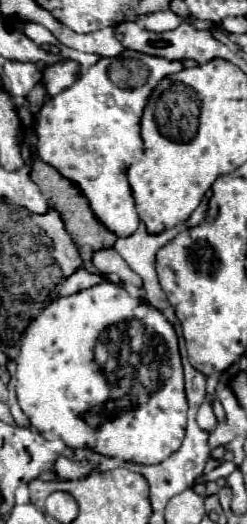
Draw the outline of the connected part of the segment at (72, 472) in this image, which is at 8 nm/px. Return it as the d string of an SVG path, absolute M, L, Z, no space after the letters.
M65 456L57 458L55 464L51 466L51 472L55 472L61 480L85 478L85 476L89 476L91 470L93 470L93 464L89 464L89 462L77 462L77 460Z

